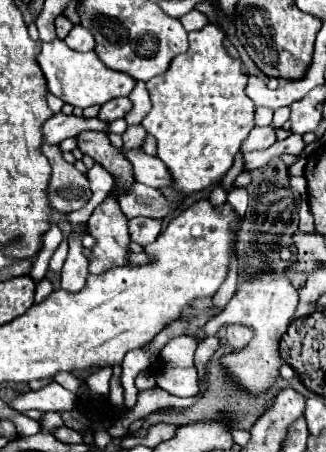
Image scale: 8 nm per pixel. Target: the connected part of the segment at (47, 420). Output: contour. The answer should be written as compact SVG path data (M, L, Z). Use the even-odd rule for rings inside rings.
M46 412L40 420L40 430L44 434L52 434L56 428L62 428L62 426L66 426L66 422L60 412Z

